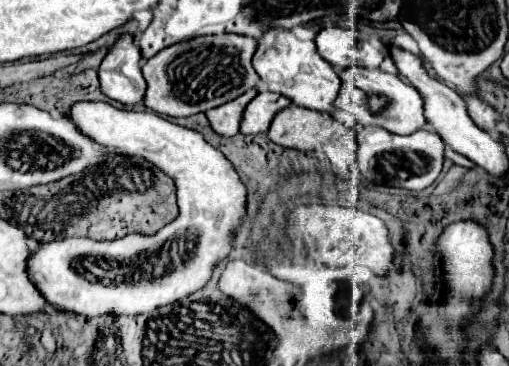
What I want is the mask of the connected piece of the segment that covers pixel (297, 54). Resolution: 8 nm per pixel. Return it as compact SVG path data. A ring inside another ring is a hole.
M266 29L264 35L256 41L256 53L252 57L252 65L256 65L256 73L266 83L268 91L280 93L292 103L334 113L334 99L340 91L340 77L332 65L328 65L316 51L314 41L300 41L292 31L286 29Z

